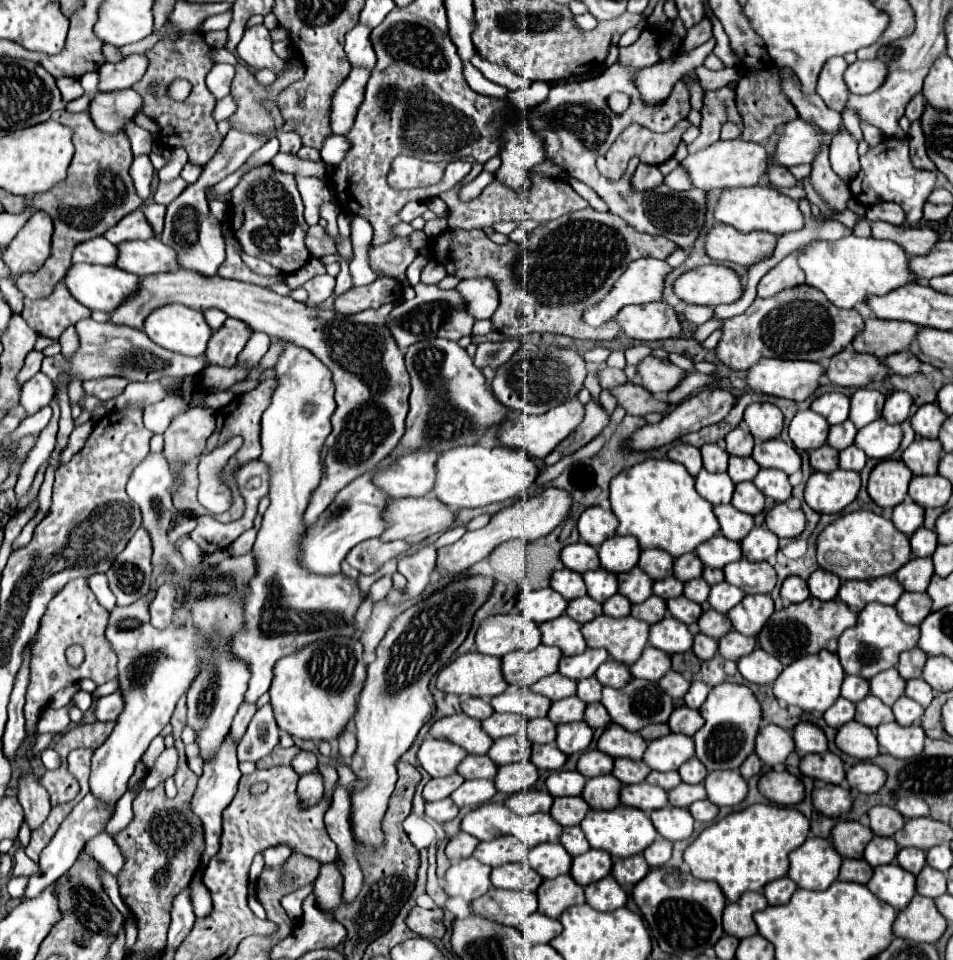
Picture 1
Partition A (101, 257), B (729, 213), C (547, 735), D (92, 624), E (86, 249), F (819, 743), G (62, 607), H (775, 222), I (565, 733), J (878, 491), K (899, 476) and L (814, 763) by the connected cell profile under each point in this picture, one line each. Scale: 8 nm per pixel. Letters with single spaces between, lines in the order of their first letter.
A E
B H
C
D G
F
I
J K
L

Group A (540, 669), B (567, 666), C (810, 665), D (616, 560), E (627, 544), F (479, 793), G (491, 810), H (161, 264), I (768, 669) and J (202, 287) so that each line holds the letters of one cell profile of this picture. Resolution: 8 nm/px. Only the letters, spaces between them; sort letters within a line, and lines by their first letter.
A
B
C
D E
F
G
H
I
J

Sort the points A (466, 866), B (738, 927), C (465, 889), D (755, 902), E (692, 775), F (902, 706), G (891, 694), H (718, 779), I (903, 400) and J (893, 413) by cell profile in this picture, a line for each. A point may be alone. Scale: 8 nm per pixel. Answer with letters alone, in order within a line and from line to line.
A C
B D
E
F
G
H
I J

